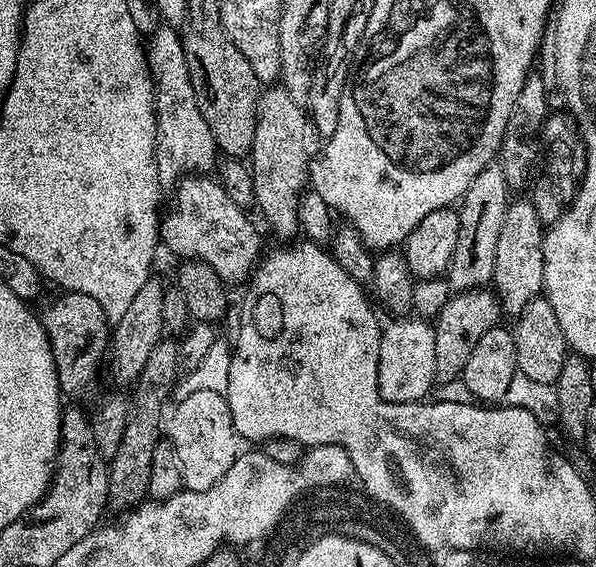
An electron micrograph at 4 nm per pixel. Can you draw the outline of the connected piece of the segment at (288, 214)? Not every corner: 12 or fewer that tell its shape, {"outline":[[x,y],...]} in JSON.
{"outline":[[283,84],[260,94],[250,168],[255,208],[301,232],[310,119]]}

